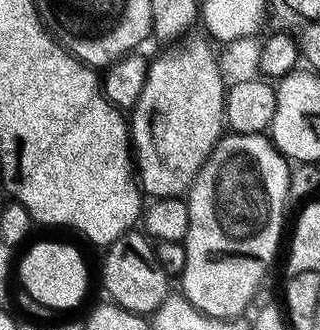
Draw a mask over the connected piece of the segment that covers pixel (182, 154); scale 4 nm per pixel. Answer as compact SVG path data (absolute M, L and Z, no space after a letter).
M188 35L182 42L164 47L167 49L156 60L152 59L148 63L145 90L141 90L141 98L137 98L134 108L129 112L133 163L137 179L142 191L151 198L183 196L225 132L225 83L219 69L219 57L216 49L211 49L212 41L206 35L195 35Z

